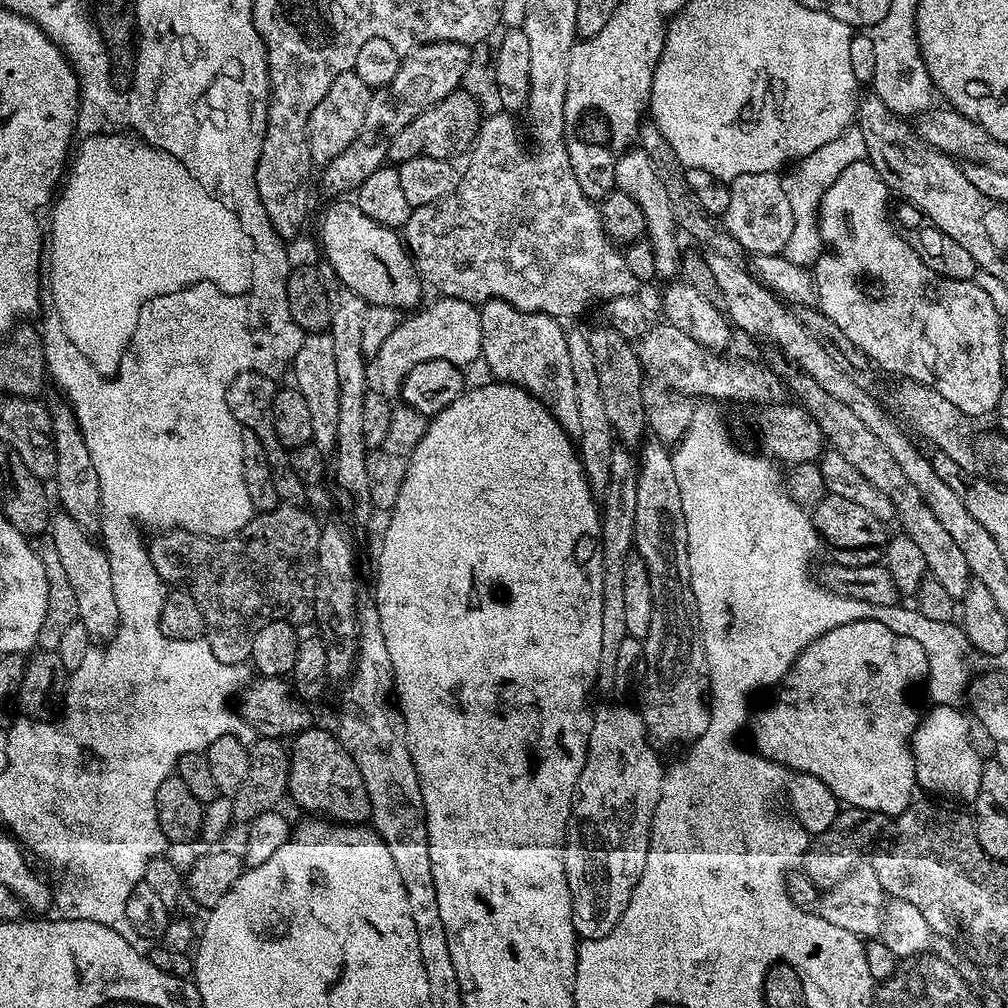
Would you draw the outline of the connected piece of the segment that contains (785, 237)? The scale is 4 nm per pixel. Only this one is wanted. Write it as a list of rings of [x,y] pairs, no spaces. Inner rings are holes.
[[[759,172],[731,177],[728,184],[730,206],[726,206],[724,229],[740,244],[745,253],[772,255],[783,253],[794,231],[794,210],[786,198],[783,179],[776,172]]]

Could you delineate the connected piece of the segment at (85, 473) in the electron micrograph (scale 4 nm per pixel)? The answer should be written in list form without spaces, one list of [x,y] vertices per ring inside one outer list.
[[[67,403],[51,405],[52,416],[52,441],[56,451],[56,492],[60,495],[60,504],[63,511],[78,526],[84,528],[85,533],[94,534],[101,531],[102,509],[100,506],[100,487],[98,486],[98,474],[94,474],[94,466],[90,462],[90,452],[86,450],[84,435],[80,433],[80,424],[72,413]]]

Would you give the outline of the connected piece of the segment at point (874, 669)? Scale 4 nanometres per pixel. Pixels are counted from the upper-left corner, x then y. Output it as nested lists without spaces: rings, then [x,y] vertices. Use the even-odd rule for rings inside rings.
[[[870,618],[846,622],[846,626],[822,634],[822,638],[801,650],[792,669],[775,689],[772,704],[751,717],[751,747],[793,773],[826,782],[841,805],[895,818],[913,803],[912,788],[917,787],[911,742],[918,713],[912,709],[908,691],[925,679],[927,670],[926,650],[914,638],[902,638],[902,634],[894,634],[894,630]]]

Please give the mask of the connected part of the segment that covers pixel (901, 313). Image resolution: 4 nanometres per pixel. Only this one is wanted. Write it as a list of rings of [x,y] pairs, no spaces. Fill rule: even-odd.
[[[867,159],[846,166],[846,170],[842,170],[842,174],[838,174],[838,178],[834,178],[830,190],[826,190],[820,203],[822,251],[814,265],[815,303],[820,311],[824,312],[826,318],[830,318],[830,322],[834,322],[834,326],[838,326],[838,330],[842,330],[842,334],[846,334],[846,338],[850,338],[850,342],[854,342],[854,346],[858,346],[858,350],[862,350],[868,355],[869,360],[881,373],[889,372],[892,376],[904,376],[900,378],[908,382],[929,384],[931,388],[938,390],[938,394],[942,394],[942,398],[954,402],[954,406],[958,406],[958,410],[965,412],[969,418],[984,416],[987,412],[988,415],[995,413],[1003,388],[1006,385],[1006,379],[1004,379],[1006,370],[1002,366],[1002,334],[1000,333],[1002,314],[996,309],[994,302],[990,302],[990,294],[986,294],[986,290],[979,282],[975,279],[951,280],[945,276],[940,276],[920,257],[920,253],[909,241],[907,244],[900,237],[899,230],[892,225],[892,220],[888,217],[888,199],[890,199],[890,193],[886,182],[882,182],[878,170],[874,170],[874,166],[869,164]]]

